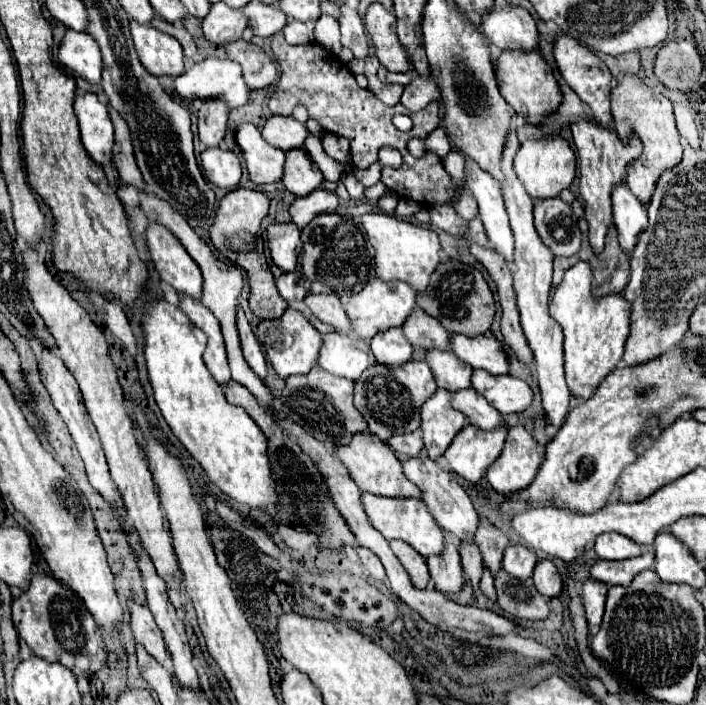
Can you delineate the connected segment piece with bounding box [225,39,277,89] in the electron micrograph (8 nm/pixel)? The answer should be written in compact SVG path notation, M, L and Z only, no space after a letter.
M239 39L239 41L227 43L225 49L227 49L227 57L237 61L243 67L245 83L251 89L269 87L275 83L277 67L275 67L273 59L259 45Z

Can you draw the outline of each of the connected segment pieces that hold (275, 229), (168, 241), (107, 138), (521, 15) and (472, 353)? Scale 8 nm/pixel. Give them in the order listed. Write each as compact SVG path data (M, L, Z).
M273 223L267 227L267 235L269 235L269 251L273 263L285 273L297 271L297 261L301 253L301 239L297 225Z
M157 223L147 225L147 247L151 253L151 261L161 275L161 281L171 285L177 293L189 295L193 299L201 299L201 269L193 259L189 259L189 253L173 233L169 233L165 227Z
M85 93L75 99L75 115L81 129L81 141L91 159L107 165L113 159L113 123L107 105L95 93Z
M495 7L485 15L481 29L499 49L531 51L539 43L535 21L523 7Z
M451 335L451 351L463 361L469 363L473 369L485 369L491 375L505 375L509 373L509 359L501 347L501 343L493 335L477 335L477 337L465 337L465 335Z

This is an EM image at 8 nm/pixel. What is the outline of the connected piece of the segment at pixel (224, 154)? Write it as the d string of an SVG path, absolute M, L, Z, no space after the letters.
M221 147L205 149L201 153L201 165L203 165L205 177L217 187L223 187L227 191L233 191L239 187L241 163L233 151L221 149Z

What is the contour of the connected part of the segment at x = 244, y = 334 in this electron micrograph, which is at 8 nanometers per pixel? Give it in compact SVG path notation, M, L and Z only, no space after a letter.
M237 309L237 329L239 329L239 337L241 337L241 349L243 349L243 357L249 363L249 367L255 371L255 375L259 375L261 379L267 377L267 361L265 355L261 351L261 345L255 337L255 333L251 331L251 325L243 313L243 309Z

